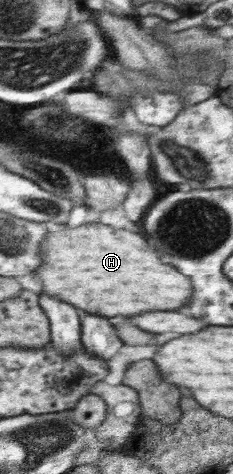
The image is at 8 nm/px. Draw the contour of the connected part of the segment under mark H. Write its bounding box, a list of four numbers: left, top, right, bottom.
[38,223,192,317]

